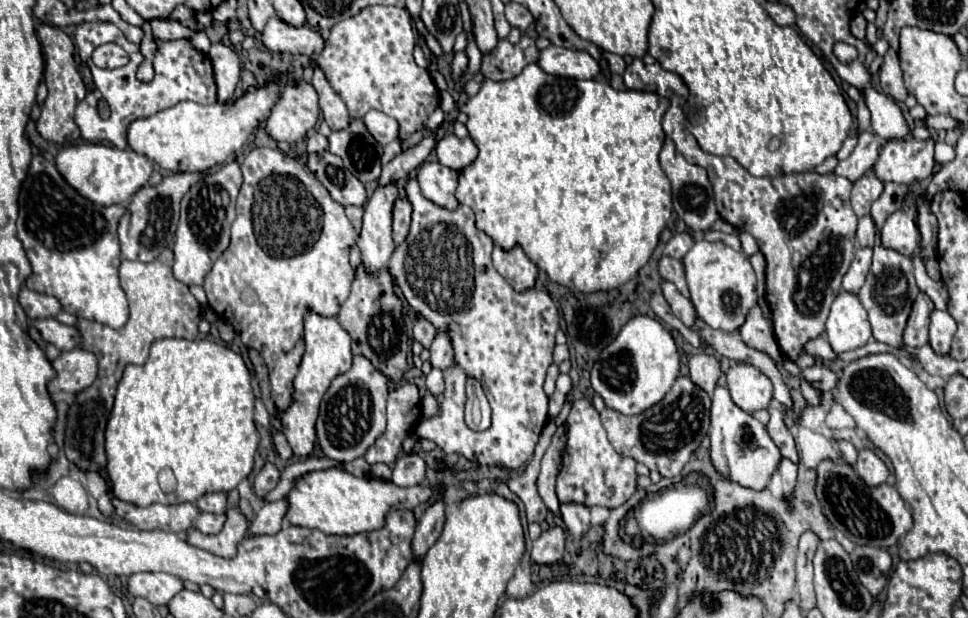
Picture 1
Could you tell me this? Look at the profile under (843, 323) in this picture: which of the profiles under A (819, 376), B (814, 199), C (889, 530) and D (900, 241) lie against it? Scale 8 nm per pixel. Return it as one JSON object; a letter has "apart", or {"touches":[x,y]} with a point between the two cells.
{"A":"apart","B":{"touches":[830,309]},"C":"apart","D":"apart"}

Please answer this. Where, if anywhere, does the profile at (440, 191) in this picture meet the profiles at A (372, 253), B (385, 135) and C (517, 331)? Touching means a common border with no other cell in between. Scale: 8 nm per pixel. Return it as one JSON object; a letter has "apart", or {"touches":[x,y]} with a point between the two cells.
{"A":"apart","B":"apart","C":{"touches":[432,201]}}

